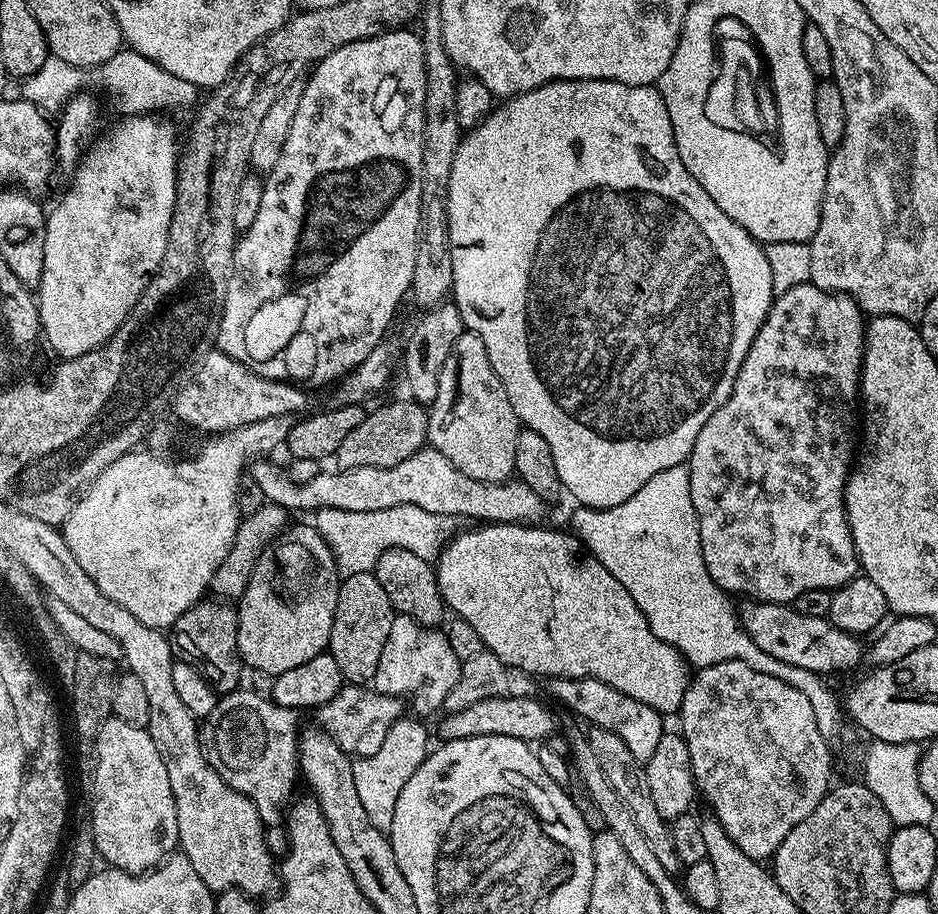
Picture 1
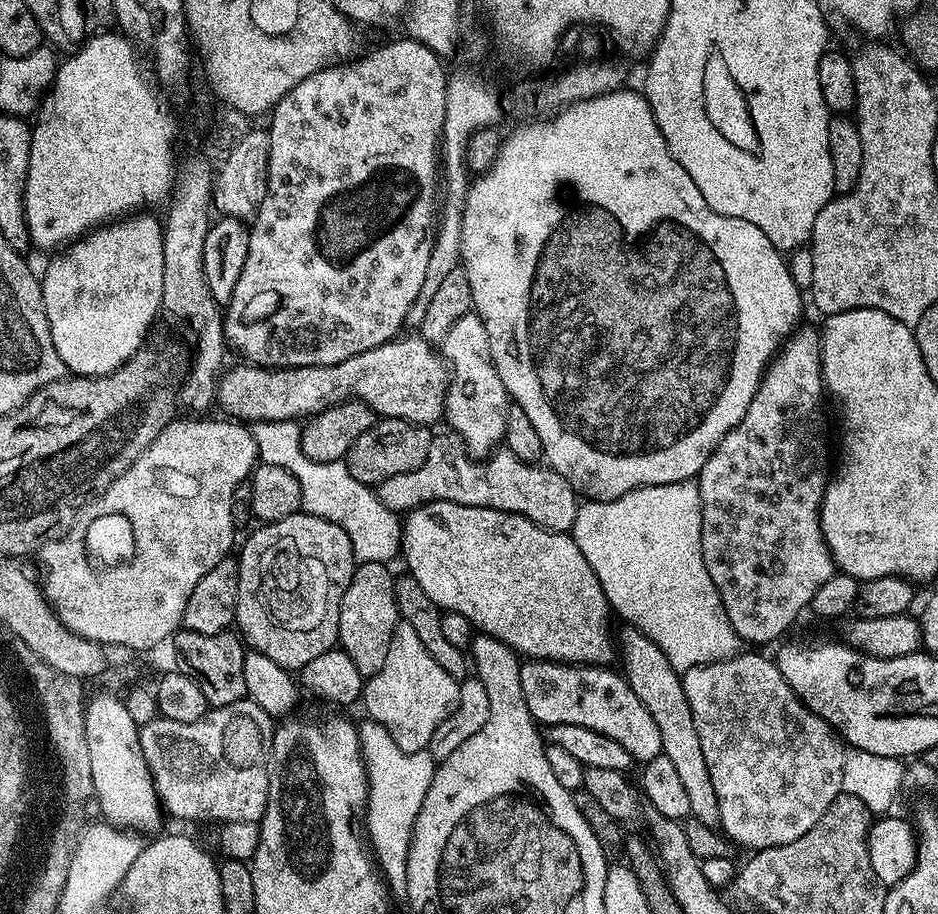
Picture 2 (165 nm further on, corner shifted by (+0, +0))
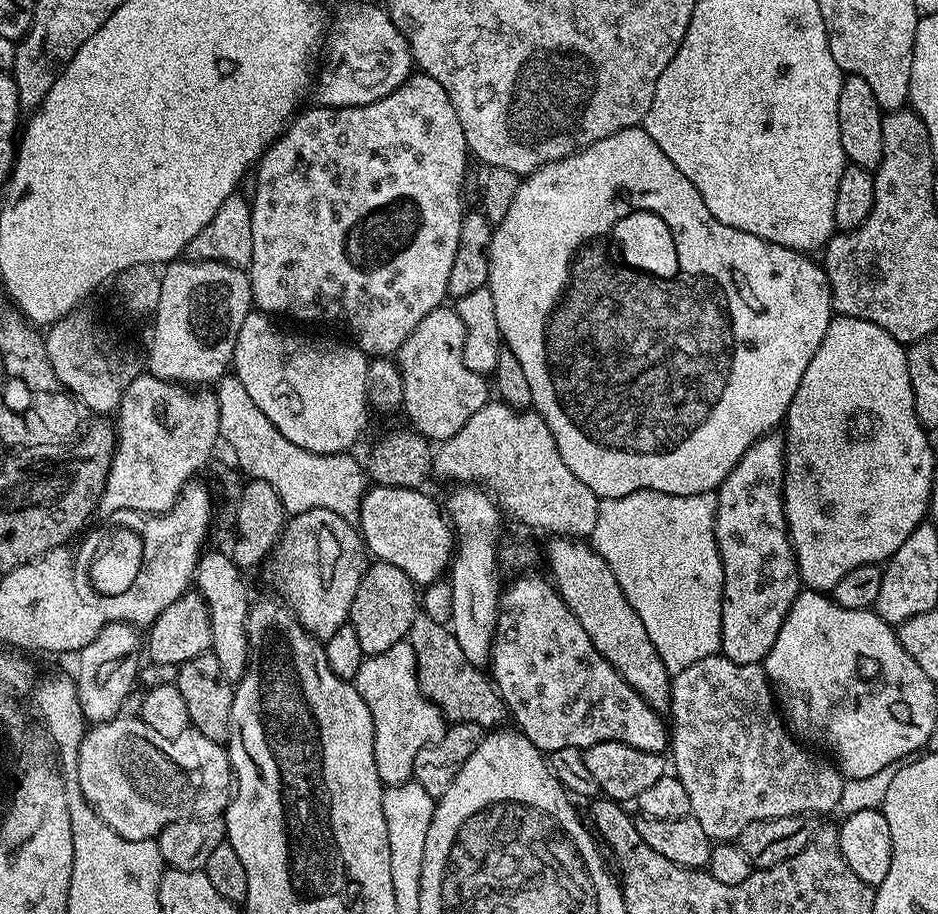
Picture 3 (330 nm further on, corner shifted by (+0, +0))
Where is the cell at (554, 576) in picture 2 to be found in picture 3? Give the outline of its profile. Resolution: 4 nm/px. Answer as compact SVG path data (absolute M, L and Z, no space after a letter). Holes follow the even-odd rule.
M369 487L360 503L358 531L364 541L365 549L379 563L398 566L398 570L407 574L417 586L432 584L449 571L454 551L454 533L451 523L445 509L441 505L439 508L420 488Z

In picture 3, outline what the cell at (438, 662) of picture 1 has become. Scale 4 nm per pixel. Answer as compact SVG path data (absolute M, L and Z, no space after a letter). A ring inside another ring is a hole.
M407 639L390 646L390 650L382 650L382 654L365 656L362 666L358 666L354 683L358 694L362 694L362 702L366 702L366 707L370 709L370 718L374 718L374 766L378 766L378 778L386 786L406 783L412 779L412 767L418 750L440 741L446 727L443 714L424 697L418 686L414 650Z

